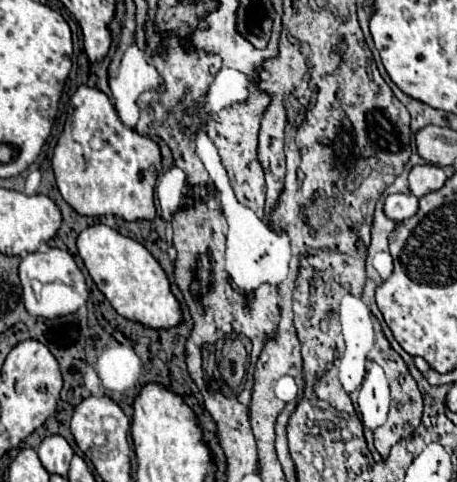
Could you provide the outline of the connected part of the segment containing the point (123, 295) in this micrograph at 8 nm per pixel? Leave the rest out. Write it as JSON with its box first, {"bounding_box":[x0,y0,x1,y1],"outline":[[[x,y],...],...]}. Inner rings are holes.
{"bounding_box":[77,224,185,330],"outline":[[[95,224],[79,234],[77,250],[95,286],[105,294],[117,314],[153,330],[169,330],[185,322],[181,304],[171,292],[167,274],[139,242],[121,236],[105,224]]]}

